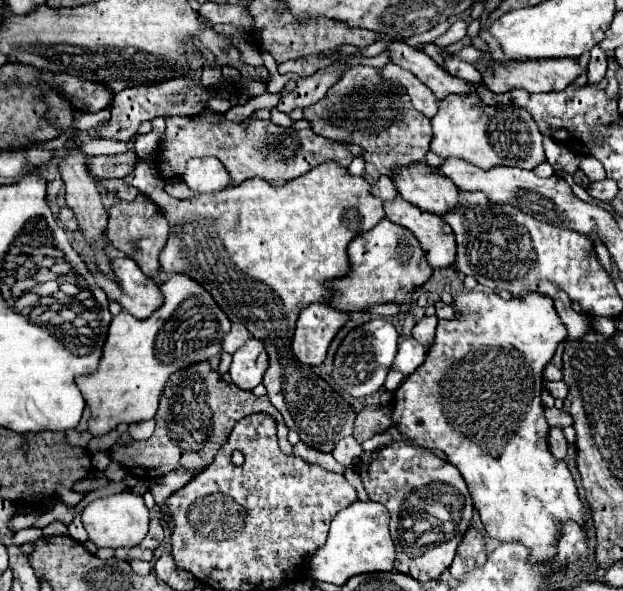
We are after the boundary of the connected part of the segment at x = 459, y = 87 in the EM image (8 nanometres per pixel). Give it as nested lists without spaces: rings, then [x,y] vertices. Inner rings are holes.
[[[390,39],[386,45],[386,53],[392,63],[414,73],[438,99],[444,99],[452,93],[458,93],[458,95],[470,93],[470,83],[466,83],[458,77],[452,77],[434,59],[430,59],[424,51],[410,47],[400,39]]]

